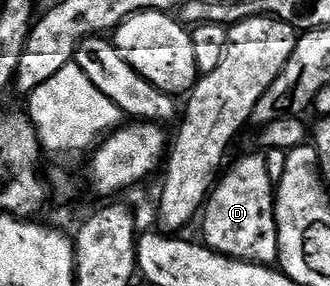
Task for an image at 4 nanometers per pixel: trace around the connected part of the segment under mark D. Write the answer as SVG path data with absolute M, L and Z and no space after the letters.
M262 151L252 156L243 156L231 169L220 175L216 185L208 196L205 207L201 212L203 220L203 236L207 247L214 252L221 252L232 256L235 260L250 260L252 264L274 265L279 258L279 235L275 221L275 193L276 185L269 178L267 157Z

